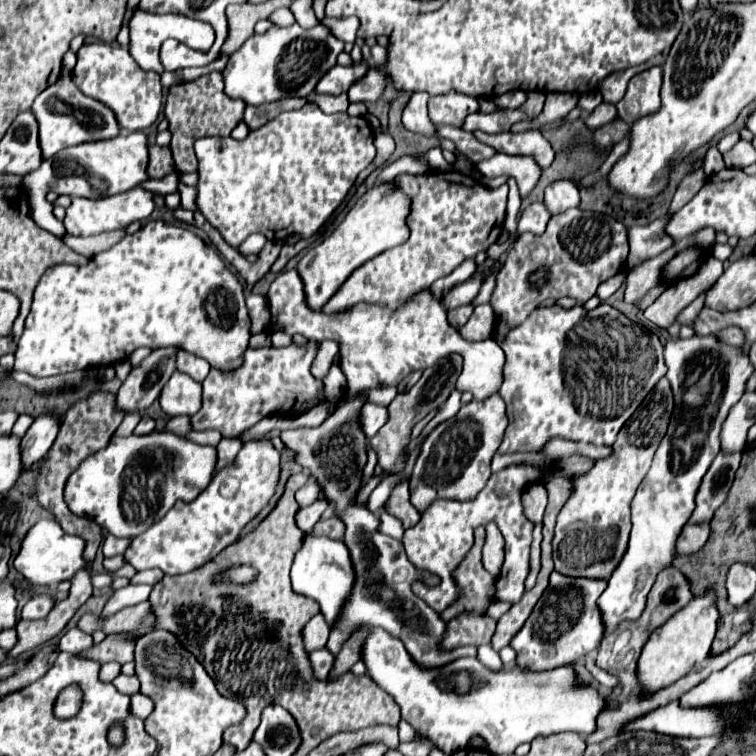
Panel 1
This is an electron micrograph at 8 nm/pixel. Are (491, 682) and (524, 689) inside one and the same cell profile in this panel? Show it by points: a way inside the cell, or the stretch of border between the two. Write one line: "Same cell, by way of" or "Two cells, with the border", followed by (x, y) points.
Same cell, by way of (507, 689)

